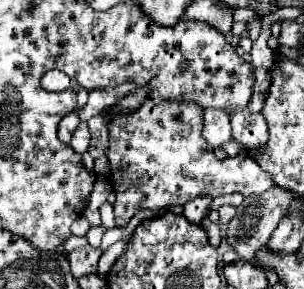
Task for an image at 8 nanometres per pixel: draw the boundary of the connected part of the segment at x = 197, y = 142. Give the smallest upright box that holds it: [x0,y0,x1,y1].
[106,100,274,228]

